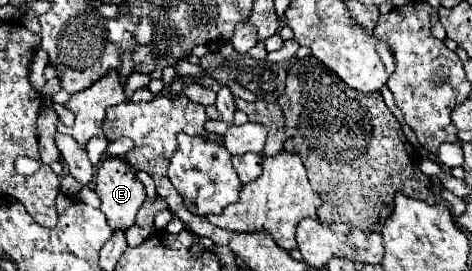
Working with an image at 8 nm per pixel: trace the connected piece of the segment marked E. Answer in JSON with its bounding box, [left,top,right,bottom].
[95,159,145,229]

